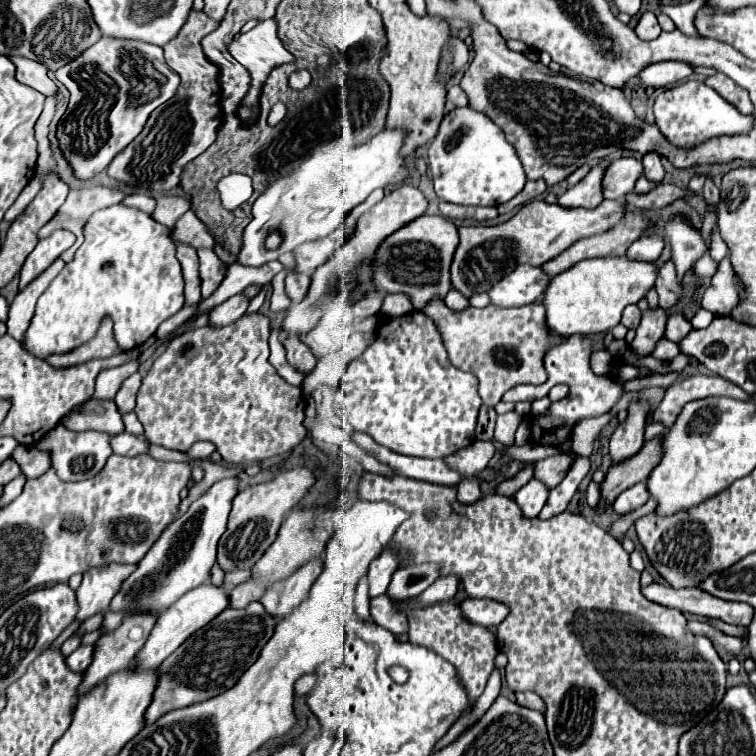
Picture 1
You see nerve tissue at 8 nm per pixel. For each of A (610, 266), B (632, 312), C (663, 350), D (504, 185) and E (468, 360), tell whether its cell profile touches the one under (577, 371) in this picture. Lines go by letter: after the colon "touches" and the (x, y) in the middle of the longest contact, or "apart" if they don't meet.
A: touches (573, 334)
B: apart
C: apart
D: apart
E: touches (544, 368)

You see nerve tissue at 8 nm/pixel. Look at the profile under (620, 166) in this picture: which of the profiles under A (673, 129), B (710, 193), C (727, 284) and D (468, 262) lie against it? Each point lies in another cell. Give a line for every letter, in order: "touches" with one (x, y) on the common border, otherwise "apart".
A: apart
B: apart
C: apart
D: touches (613, 199)

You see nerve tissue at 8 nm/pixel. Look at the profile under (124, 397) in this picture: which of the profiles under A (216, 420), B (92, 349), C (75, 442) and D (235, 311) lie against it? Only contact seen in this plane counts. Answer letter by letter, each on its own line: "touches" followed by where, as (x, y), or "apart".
A: touches (136, 394)
B: apart
C: apart
D: apart

